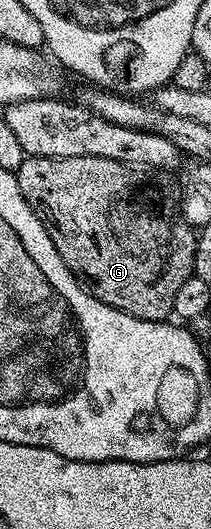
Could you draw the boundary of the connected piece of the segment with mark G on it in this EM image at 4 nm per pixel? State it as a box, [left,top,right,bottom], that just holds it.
[17,156,195,321]

